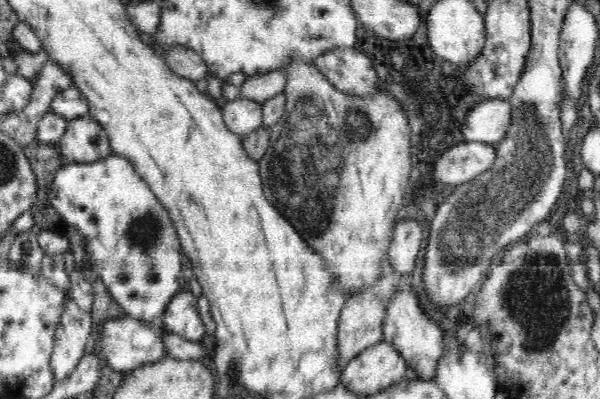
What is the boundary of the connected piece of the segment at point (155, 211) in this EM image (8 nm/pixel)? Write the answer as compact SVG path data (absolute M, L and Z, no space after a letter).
M110 154L105 160L88 164L65 161L54 175L48 200L68 226L77 227L77 231L85 236L85 250L89 257L87 268L98 273L109 294L125 310L127 316L152 321L152 318L164 315L173 295L185 290L181 274L183 249L180 236L168 210L127 158Z

